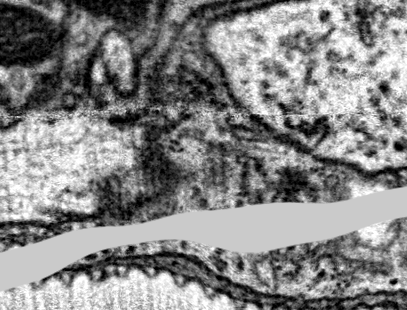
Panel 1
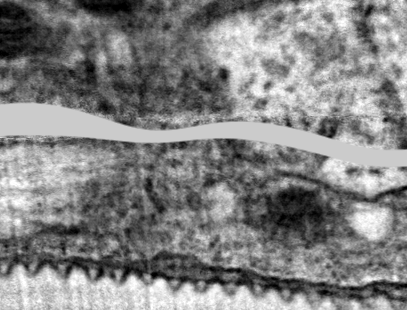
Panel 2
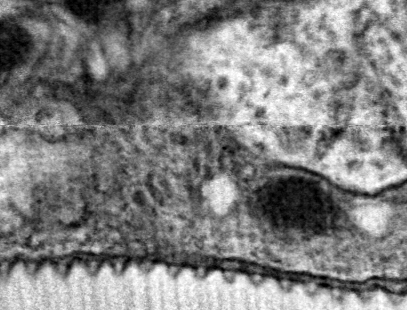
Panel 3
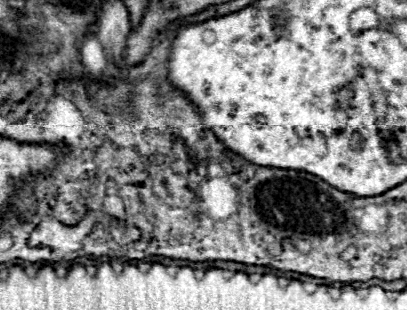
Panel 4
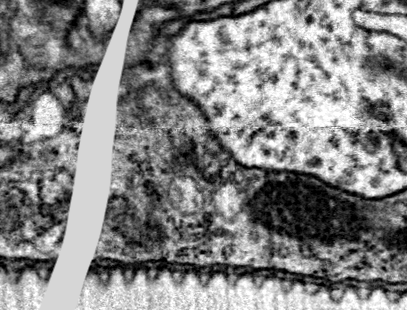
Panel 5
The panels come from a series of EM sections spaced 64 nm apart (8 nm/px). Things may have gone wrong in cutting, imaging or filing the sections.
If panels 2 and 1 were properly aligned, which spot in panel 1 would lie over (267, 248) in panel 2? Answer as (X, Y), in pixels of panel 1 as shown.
(274, 266)

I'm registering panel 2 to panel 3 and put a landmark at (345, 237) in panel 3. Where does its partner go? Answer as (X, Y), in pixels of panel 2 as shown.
(344, 243)

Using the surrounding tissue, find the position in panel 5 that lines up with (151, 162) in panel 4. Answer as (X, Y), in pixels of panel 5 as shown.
(169, 165)

